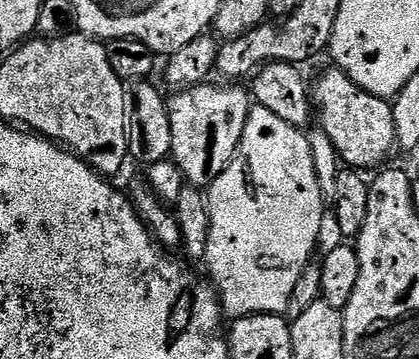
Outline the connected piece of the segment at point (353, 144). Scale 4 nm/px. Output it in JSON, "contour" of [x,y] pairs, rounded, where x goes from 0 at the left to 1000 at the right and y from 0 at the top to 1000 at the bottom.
{"contour":[[[790,192],[778,198],[757,228],[749,228],[749,295],[759,309],[759,334],[764,323],[761,354],[773,359],[788,390],[795,393],[795,407],[809,429],[809,448],[823,465],[878,479],[885,462],[905,465],[916,457],[905,457],[905,451],[921,448],[926,426],[945,407],[945,348],[933,292],[919,276],[893,267],[854,234],[845,234],[845,223],[835,223],[835,212],[826,212],[819,195]]]}

